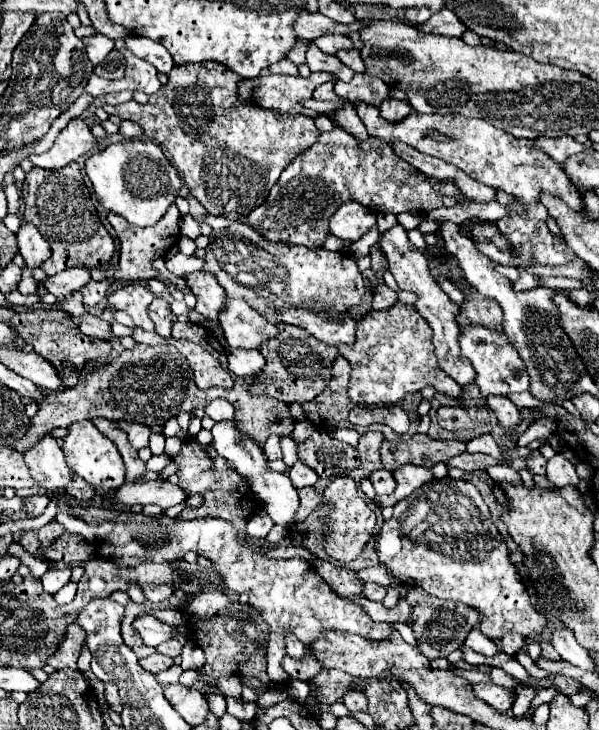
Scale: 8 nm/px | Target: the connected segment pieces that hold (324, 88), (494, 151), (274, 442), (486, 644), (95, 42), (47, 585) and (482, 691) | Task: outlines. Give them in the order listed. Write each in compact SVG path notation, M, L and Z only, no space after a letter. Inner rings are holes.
M323 83L313 91L313 99L329 99L329 101L339 101L339 97L333 91L335 83Z
M353 103L353 107L355 107L357 115L361 117L361 121L365 123L369 137L389 141L389 143L401 141L425 155L439 157L439 159L459 167L475 181L481 181L493 189L507 191L525 203L537 201L539 191L549 191L555 197L563 199L571 209L577 209L577 211L583 209L581 195L577 193L571 179L565 175L563 167L557 161L553 161L549 155L533 149L533 141L529 141L529 139L515 139L513 135L509 135L501 129L495 129L493 125L489 125L483 119L471 119L471 117L463 117L463 115L419 115L413 111L405 119L391 123L381 117L381 113L375 105ZM435 131L449 137L449 141L441 143L441 141L431 139Z
M271 435L267 441L265 441L265 455L269 461L275 461L275 459L281 459L281 437L279 435Z
M473 629L473 631L467 635L465 645L467 645L467 647L471 647L473 651L477 651L477 653L487 655L487 657L491 657L491 655L495 655L495 653L499 651L499 649L497 649L497 645L495 645L491 639L487 639L479 629Z
M95 33L91 37L85 37L83 43L87 47L87 57L91 59L93 65L99 65L107 57L107 53L115 47L115 43L111 39L103 37L101 33Z
M49 569L43 577L41 577L41 581L43 581L43 589L47 591L47 593L57 593L63 585L67 585L69 583L69 579L71 579L71 571L69 569Z
M485 681L485 683L477 683L473 685L473 693L477 699L483 699L487 705L491 705L493 709L507 713L511 709L511 691L505 687L495 685L493 681Z

